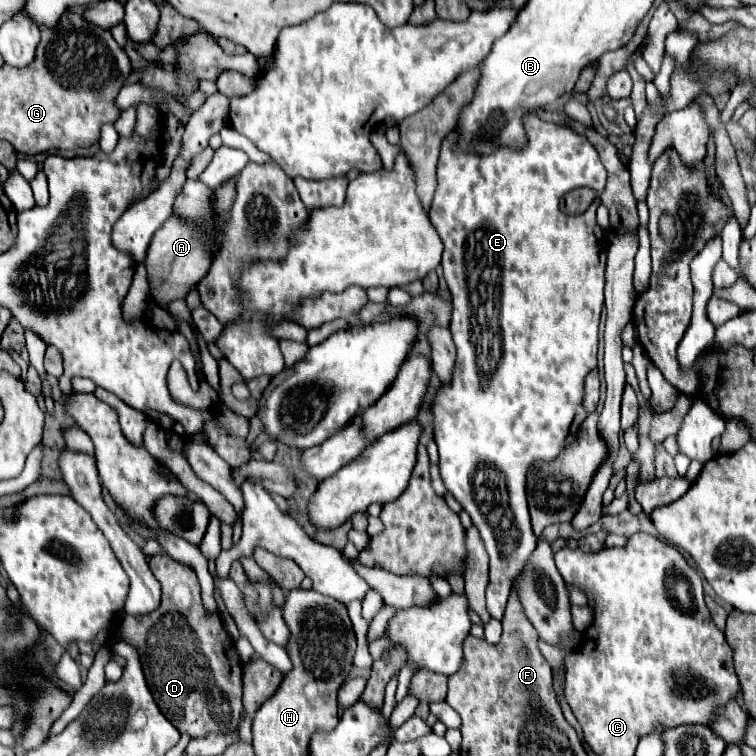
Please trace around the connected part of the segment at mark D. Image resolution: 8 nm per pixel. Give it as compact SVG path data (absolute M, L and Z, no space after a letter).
M168 555L150 557L150 569L162 583L162 603L148 615L126 615L120 629L126 639L140 655L140 663L148 681L148 687L158 703L160 711L182 731L194 737L204 737L210 731L232 731L238 725L242 713L242 661L236 653L232 637L224 631L222 617L218 611L210 613L200 597L198 577L192 567L174 561Z

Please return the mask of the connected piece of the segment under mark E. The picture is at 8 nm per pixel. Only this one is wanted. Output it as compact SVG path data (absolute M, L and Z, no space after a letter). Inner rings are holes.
M528 115L524 119L526 133L528 133L528 145L522 151L512 151L512 149L498 149L492 155L468 155L456 147L458 131L452 131L446 141L442 143L440 151L440 161L438 161L438 189L434 193L432 209L430 209L430 221L434 229L438 231L442 243L444 243L444 255L442 255L442 267L444 267L444 277L448 283L448 289L452 293L452 321L450 321L450 331L452 339L456 343L456 363L452 369L452 379L448 383L442 383L434 403L432 403L432 417L434 417L434 441L438 445L440 453L440 475L446 485L446 489L456 497L456 501L470 513L474 525L478 527L486 551L490 555L490 583L486 589L486 607L488 613L496 619L502 619L506 601L510 595L512 579L528 559L528 555L536 549L536 537L532 535L530 527L530 515L528 515L528 503L526 503L526 473L536 461L546 461L552 463L560 455L560 451L566 447L566 437L575 435L576 430L588 416L582 405L582 395L584 395L584 377L588 371L596 369L596 351L598 351L598 321L600 321L600 311L604 305L604 267L607 261L608 239L604 231L596 223L596 207L600 205L600 197L592 201L586 213L568 217L560 211L558 201L564 193L576 189L576 187L590 187L598 195L606 187L606 169L600 163L596 149L588 139L582 135L574 133L568 127L556 125L556 123L546 123L538 119L536 115Z

